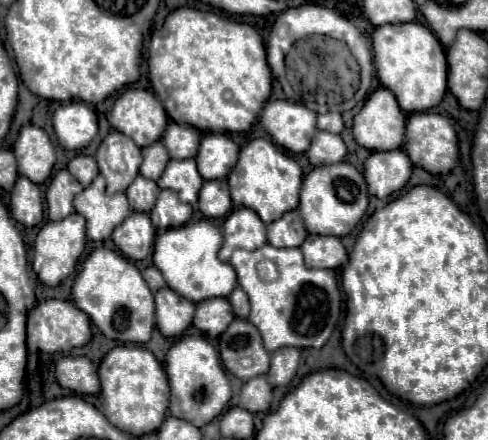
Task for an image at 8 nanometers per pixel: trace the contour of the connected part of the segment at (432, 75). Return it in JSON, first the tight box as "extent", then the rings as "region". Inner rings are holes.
{"extent":[372,21,448,113],"region":[[[416,21],[376,27],[372,35],[372,47],[378,79],[382,81],[384,87],[388,87],[396,95],[402,111],[406,113],[426,111],[442,101],[446,93],[446,73],[448,73],[444,55],[446,51],[428,27]]]}

